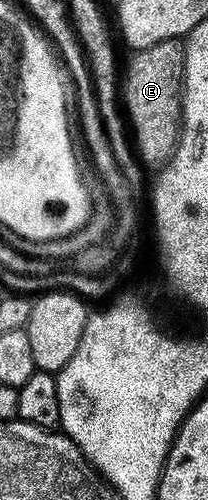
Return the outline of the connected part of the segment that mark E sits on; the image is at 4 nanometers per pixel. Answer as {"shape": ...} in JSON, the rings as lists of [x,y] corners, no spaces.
{"shape":[[[177,39],[157,41],[149,49],[134,52],[121,75],[121,106],[133,136],[138,162],[161,169],[171,160],[179,143],[183,121],[183,70],[187,52]]]}

